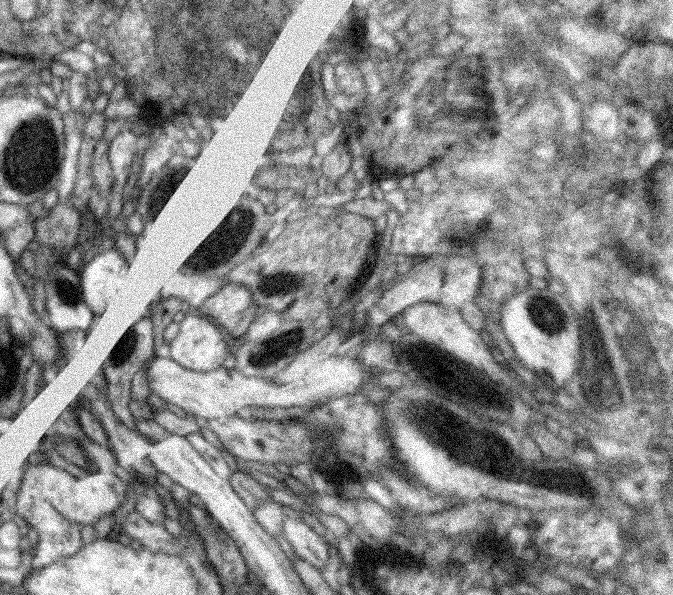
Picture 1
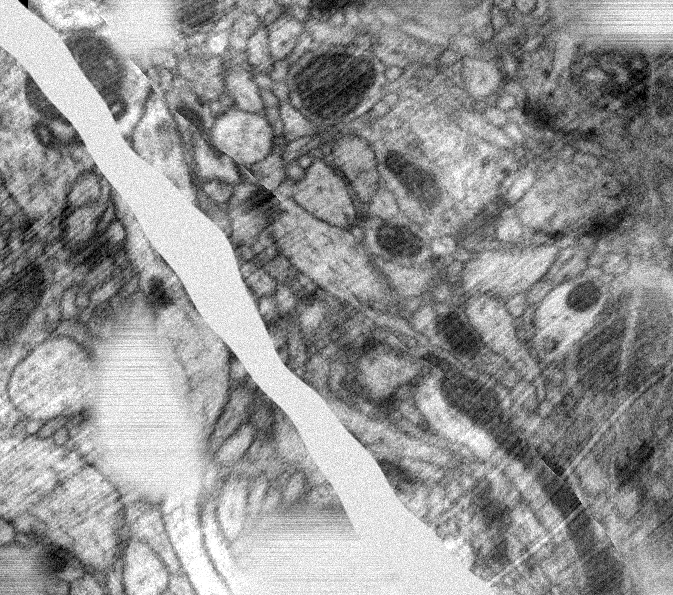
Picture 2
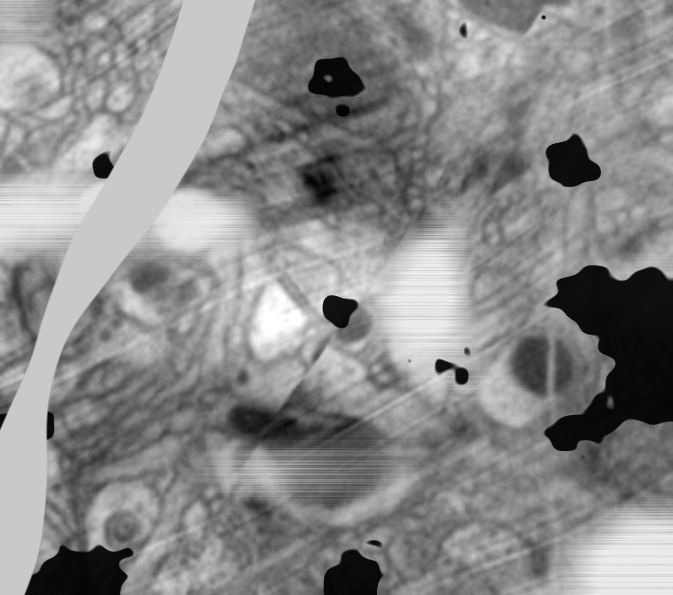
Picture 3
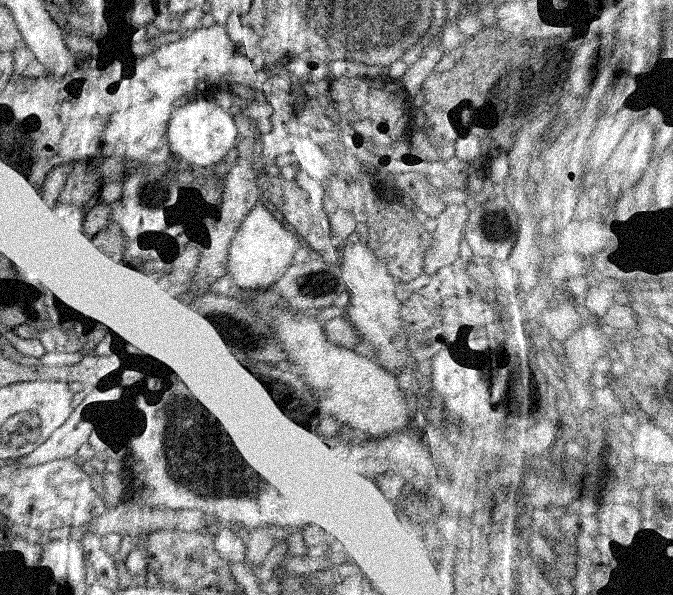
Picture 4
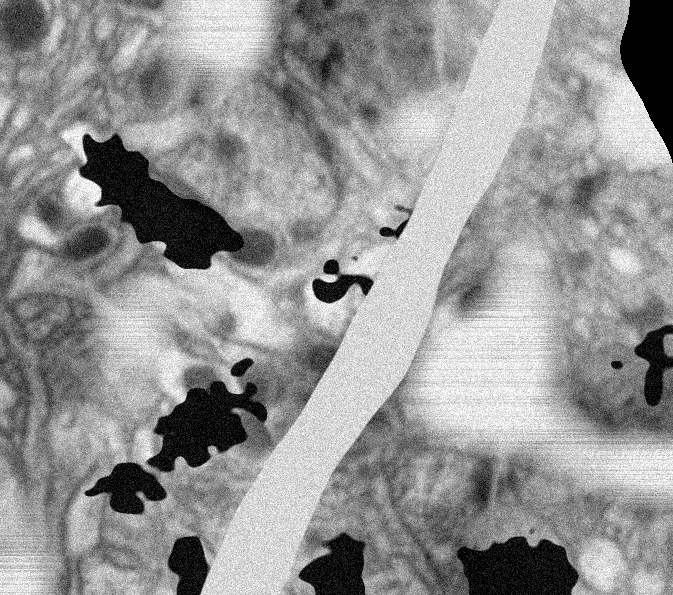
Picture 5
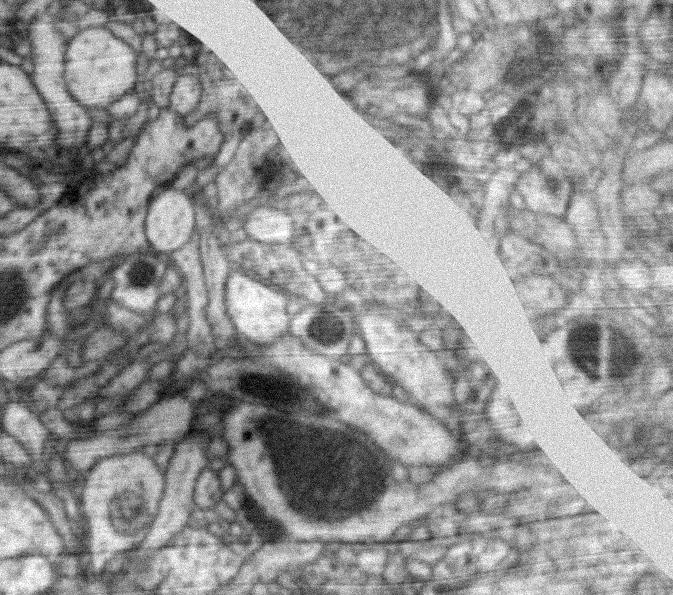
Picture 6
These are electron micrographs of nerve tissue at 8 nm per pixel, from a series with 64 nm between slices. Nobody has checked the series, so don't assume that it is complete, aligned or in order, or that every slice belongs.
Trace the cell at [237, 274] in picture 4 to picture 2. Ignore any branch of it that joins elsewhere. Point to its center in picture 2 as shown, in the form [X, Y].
[324, 195]

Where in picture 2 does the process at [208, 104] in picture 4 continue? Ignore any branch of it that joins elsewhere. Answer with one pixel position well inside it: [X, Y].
[244, 138]

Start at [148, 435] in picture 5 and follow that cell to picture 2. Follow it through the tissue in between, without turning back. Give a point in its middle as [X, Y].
[230, 509]

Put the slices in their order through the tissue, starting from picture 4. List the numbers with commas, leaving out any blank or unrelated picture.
4, 6, 3, 5, 1, 2

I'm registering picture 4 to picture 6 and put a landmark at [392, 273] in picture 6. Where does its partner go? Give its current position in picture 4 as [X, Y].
[396, 241]

